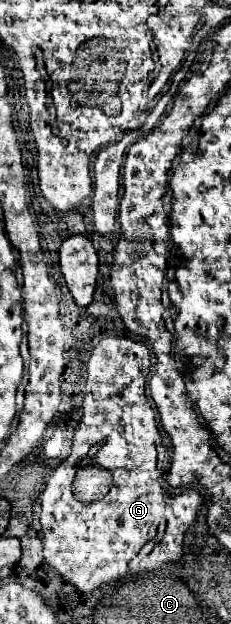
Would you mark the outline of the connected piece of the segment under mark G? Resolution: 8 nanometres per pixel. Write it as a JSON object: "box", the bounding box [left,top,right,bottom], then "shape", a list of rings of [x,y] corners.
{"box":[40,335,204,593],"shape":[[[106,335],[94,349],[92,355],[88,359],[86,365],[86,373],[88,373],[88,381],[86,381],[86,391],[84,391],[84,401],[82,401],[82,421],[74,433],[72,439],[72,453],[60,461],[60,465],[54,469],[54,473],[50,475],[42,495],[40,495],[40,503],[42,503],[42,511],[40,511],[40,525],[42,525],[42,535],[44,535],[44,561],[54,567],[66,581],[70,581],[80,593],[92,593],[94,589],[108,585],[108,583],[116,583],[116,581],[124,581],[130,573],[142,573],[142,571],[154,571],[166,565],[176,565],[182,563],[182,541],[184,535],[188,531],[188,527],[192,527],[196,523],[196,517],[204,505],[204,497],[202,487],[195,485],[196,489],[188,487],[182,493],[168,493],[166,487],[162,487],[160,483],[161,472],[157,469],[157,443],[160,439],[160,431],[156,425],[156,417],[154,411],[150,407],[150,401],[146,399],[144,393],[144,385],[146,385],[146,377],[150,371],[150,349],[144,341],[134,341],[130,337],[118,337],[118,335]]]}

